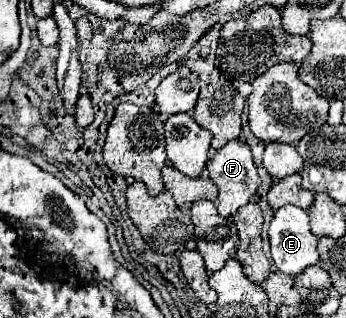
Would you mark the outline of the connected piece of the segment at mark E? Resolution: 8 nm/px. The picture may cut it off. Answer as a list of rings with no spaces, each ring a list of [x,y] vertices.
[[[283,205],[275,209],[275,217],[269,225],[269,241],[271,241],[271,257],[277,265],[279,271],[287,275],[299,275],[305,267],[315,265],[319,261],[319,251],[317,251],[317,241],[319,237],[311,231],[309,225],[309,213],[301,207],[295,205]]]

